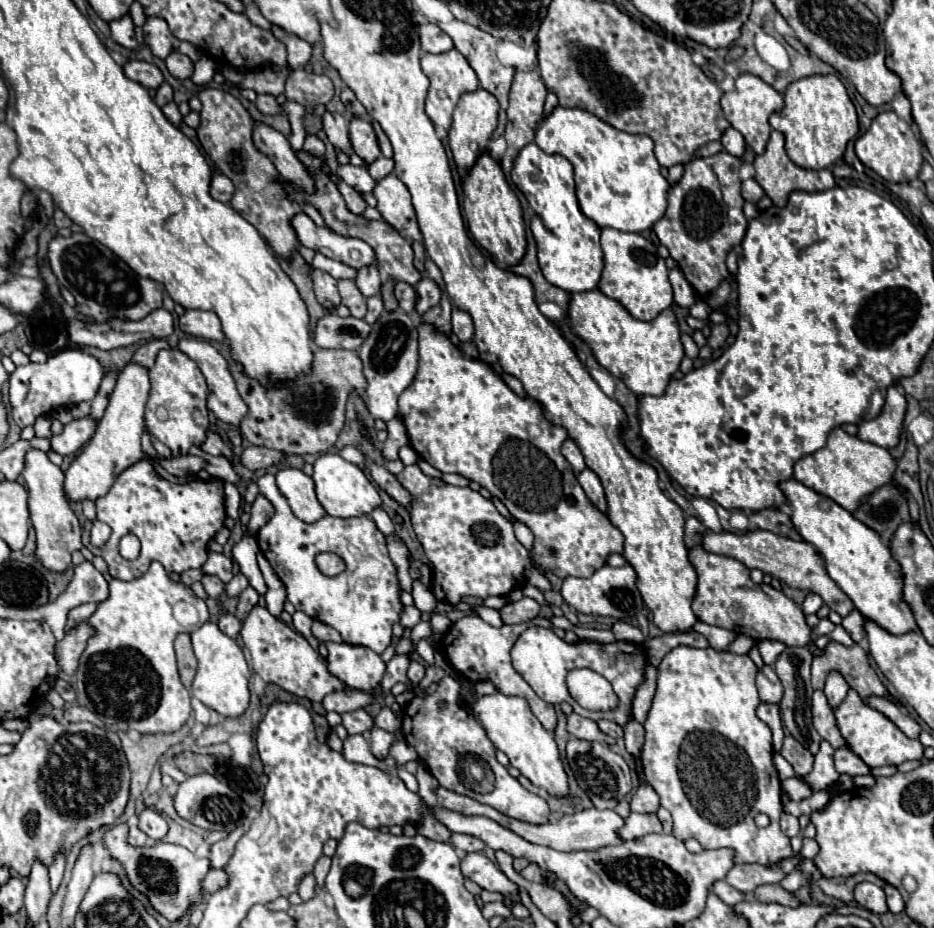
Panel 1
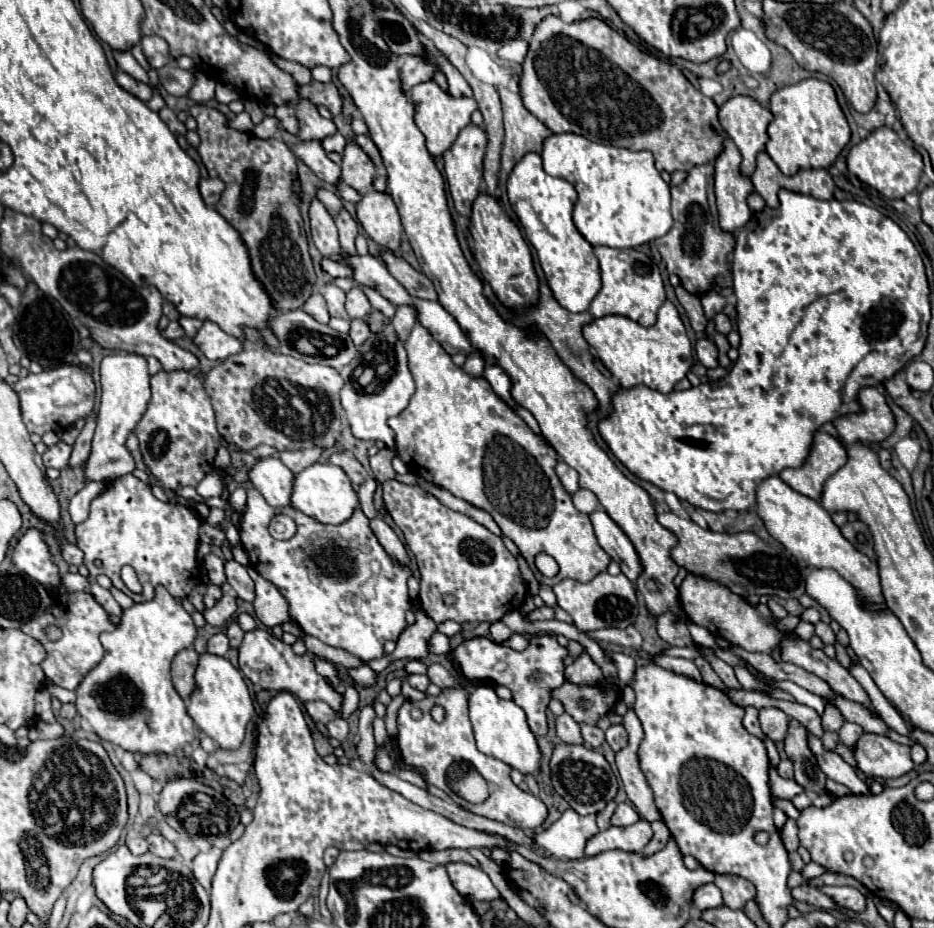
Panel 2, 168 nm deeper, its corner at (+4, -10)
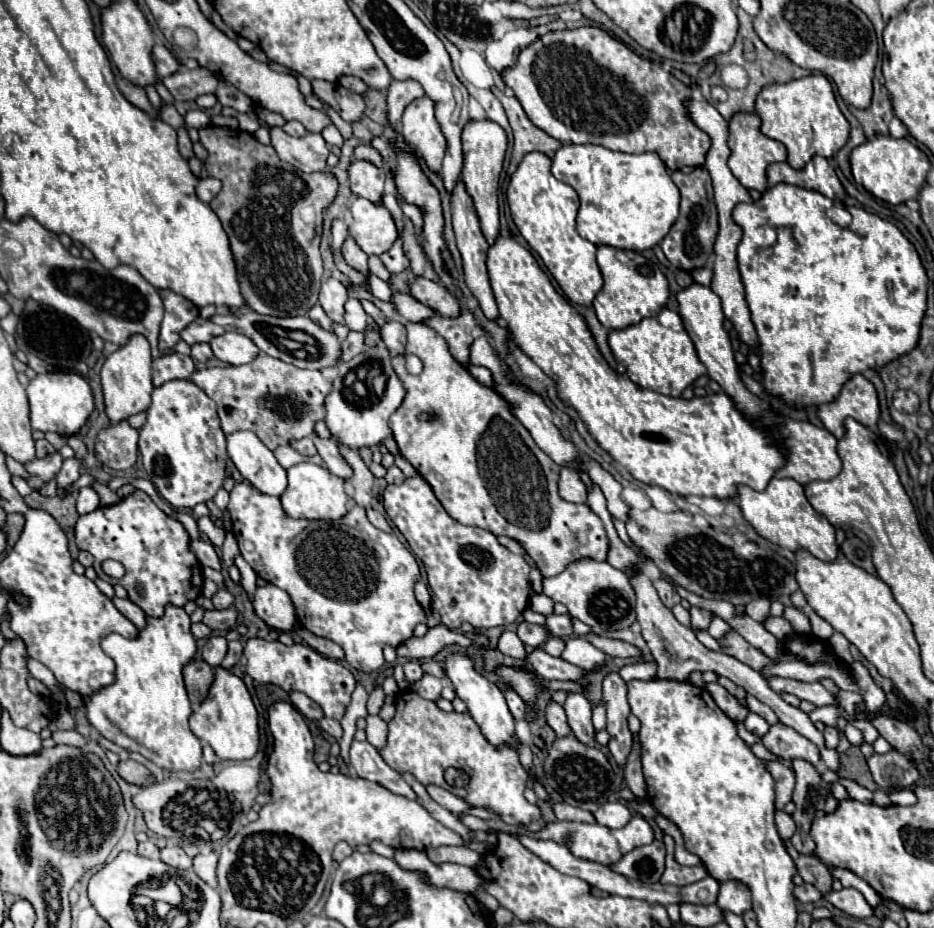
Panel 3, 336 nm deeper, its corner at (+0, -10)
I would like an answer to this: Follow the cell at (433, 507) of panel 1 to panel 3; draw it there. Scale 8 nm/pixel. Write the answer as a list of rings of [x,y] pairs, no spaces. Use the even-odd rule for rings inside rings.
[[[415,475],[405,479],[405,483],[401,485],[387,485],[387,489],[383,491],[383,505],[395,527],[407,539],[413,555],[423,561],[433,593],[433,607],[439,611],[441,623],[445,627],[457,629],[461,627],[461,623],[471,623],[475,629],[503,627],[511,625],[527,609],[531,567],[525,563],[525,559],[521,555],[513,555],[507,547],[503,547],[493,533],[479,527],[467,527],[451,519],[443,505],[435,499],[433,489],[425,479]]]

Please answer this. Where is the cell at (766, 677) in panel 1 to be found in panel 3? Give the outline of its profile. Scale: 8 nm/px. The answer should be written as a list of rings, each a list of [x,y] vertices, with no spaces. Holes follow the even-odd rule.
[[[783,723],[773,725],[769,729],[769,733],[761,739],[761,743],[777,759],[803,759],[803,761],[811,763],[813,767],[817,767],[821,763],[819,747]]]

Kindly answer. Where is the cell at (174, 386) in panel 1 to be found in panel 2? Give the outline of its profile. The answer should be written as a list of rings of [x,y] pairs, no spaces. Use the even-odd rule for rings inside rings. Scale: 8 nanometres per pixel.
[[[159,371],[151,377],[151,393],[147,411],[135,427],[145,465],[167,491],[185,485],[195,487],[195,483],[199,483],[213,467],[215,451],[221,445],[215,413],[205,387],[195,375],[187,375],[187,371]]]

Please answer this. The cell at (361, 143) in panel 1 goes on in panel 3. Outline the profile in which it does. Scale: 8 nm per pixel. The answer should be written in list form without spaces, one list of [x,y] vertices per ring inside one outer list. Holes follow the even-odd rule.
[[[353,161],[349,167],[349,179],[351,179],[351,191],[357,197],[369,199],[371,203],[381,203],[383,187],[385,187],[385,173],[377,169],[373,163]]]

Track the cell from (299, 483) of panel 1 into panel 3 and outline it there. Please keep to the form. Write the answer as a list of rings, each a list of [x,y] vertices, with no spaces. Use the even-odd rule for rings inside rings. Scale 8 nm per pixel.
[[[233,431],[227,435],[227,453],[241,477],[255,489],[279,497],[287,487],[287,473],[279,467],[271,449],[267,449],[255,433]]]

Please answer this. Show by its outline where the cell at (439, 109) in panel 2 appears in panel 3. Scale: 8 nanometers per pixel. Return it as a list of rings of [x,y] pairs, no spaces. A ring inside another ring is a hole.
[[[415,99],[407,105],[401,119],[401,135],[423,157],[433,173],[441,171],[445,139],[435,119],[431,99]]]

